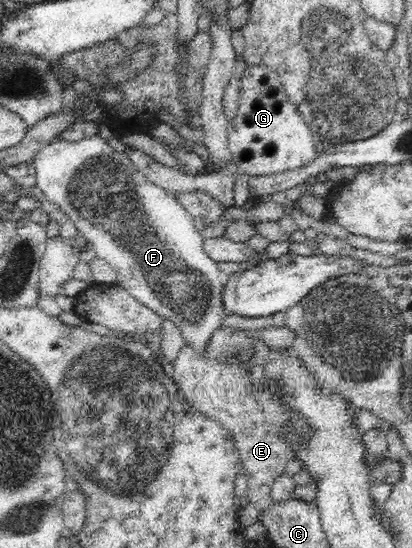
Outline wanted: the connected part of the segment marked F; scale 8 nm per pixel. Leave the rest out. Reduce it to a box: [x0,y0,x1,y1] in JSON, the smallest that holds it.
[30,135,227,355]

